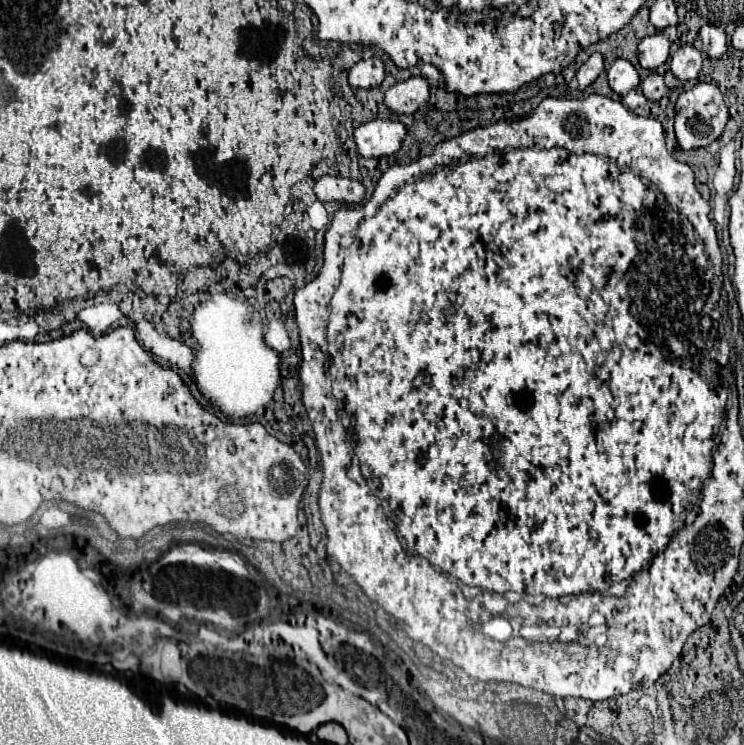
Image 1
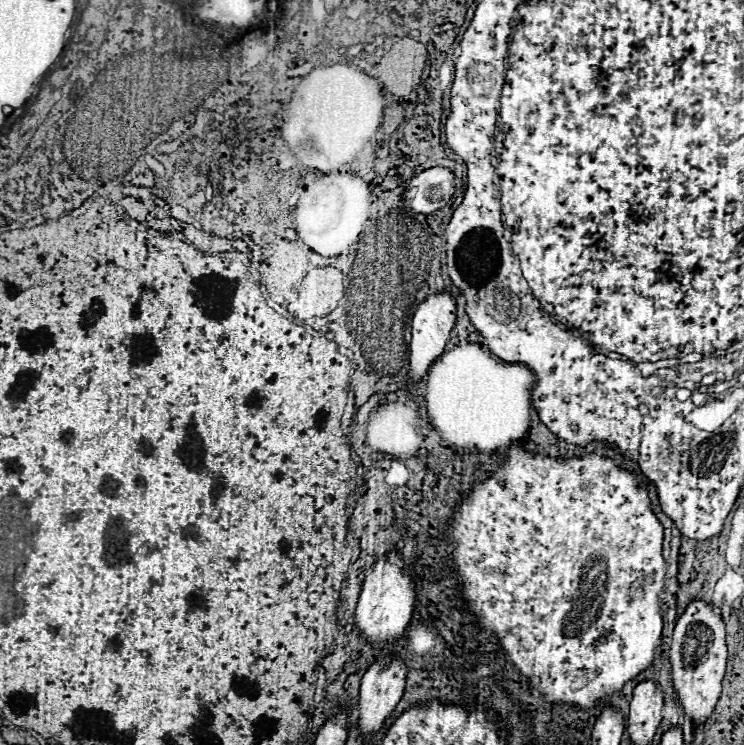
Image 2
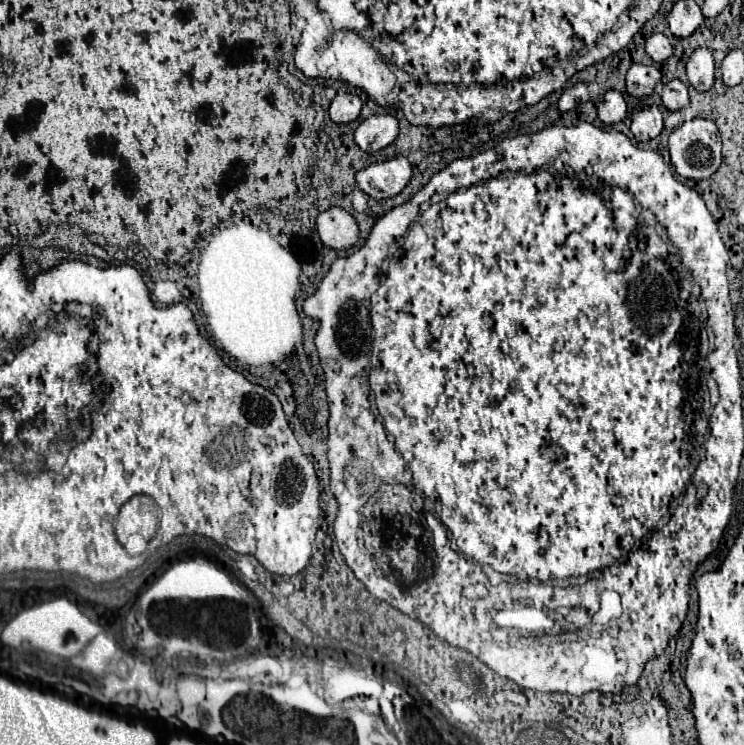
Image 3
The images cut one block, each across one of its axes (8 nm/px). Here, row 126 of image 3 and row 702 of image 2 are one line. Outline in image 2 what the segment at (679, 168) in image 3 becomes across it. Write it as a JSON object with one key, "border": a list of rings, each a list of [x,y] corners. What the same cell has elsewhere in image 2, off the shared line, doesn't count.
{"border":[[[696,600],[686,612],[678,618],[672,646],[670,646],[670,664],[672,664],[672,682],[678,702],[684,710],[684,716],[698,728],[704,724],[722,692],[722,678],[726,672],[726,640],[724,640],[724,622],[714,614],[714,606]]]}

